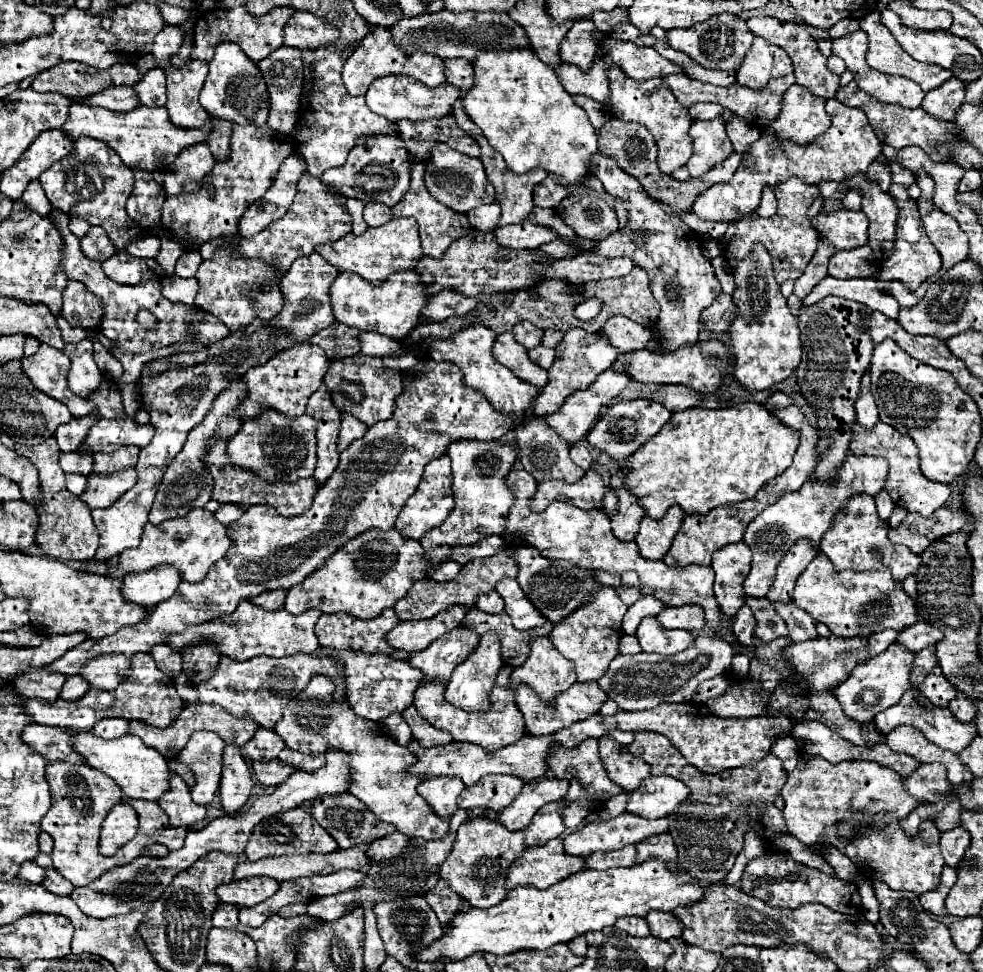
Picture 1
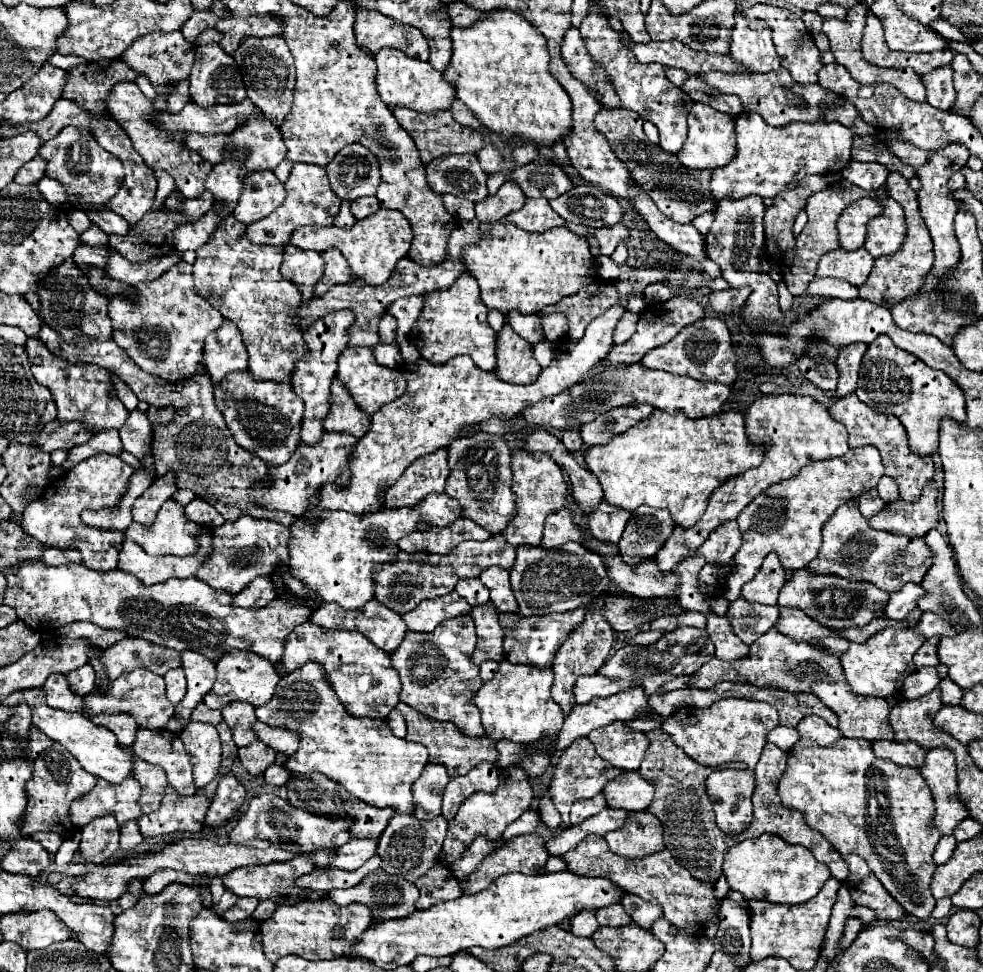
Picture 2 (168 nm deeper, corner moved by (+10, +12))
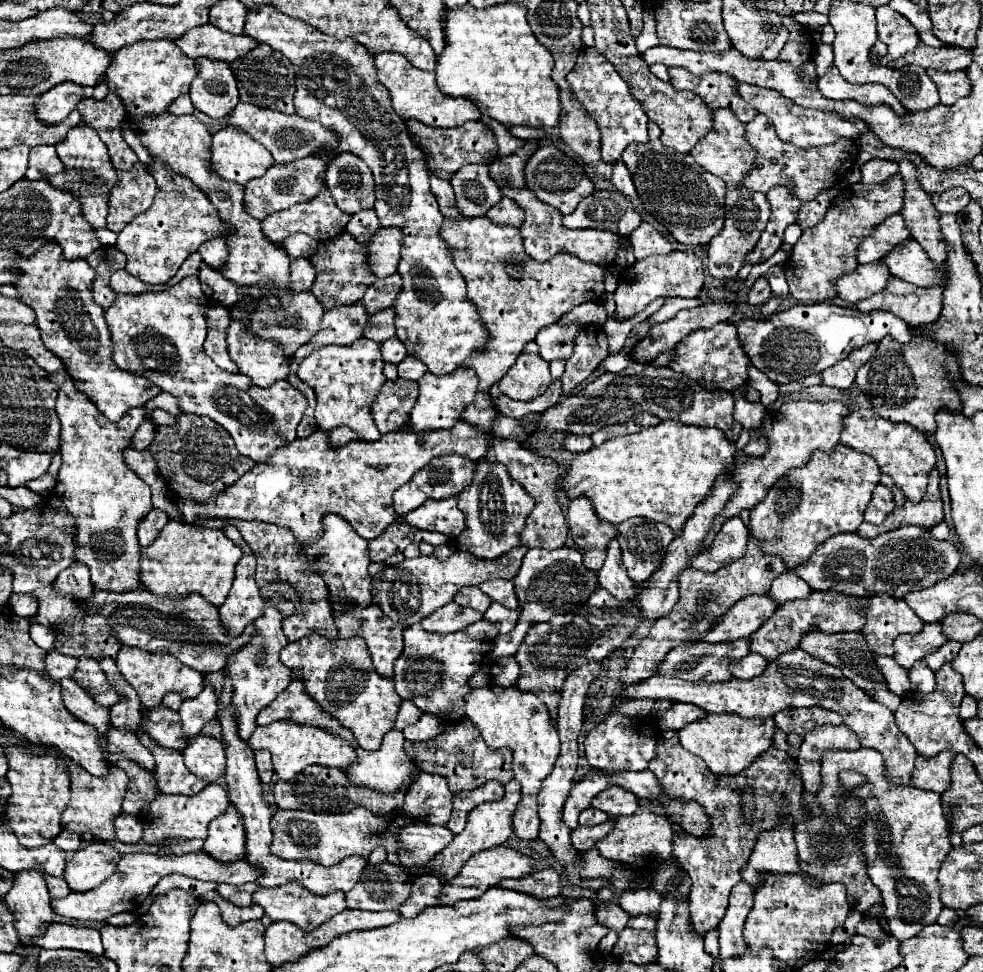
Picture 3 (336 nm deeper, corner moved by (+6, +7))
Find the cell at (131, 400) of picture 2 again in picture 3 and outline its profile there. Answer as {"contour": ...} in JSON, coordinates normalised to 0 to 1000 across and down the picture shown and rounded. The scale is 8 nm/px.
{"contour":[[[166,402],[162,406],[160,406],[160,408],[157,408],[156,410],[154,410],[154,413],[151,413],[150,417],[145,419],[145,422],[149,425],[152,425],[158,420],[166,420],[177,429],[180,429],[180,427],[185,424],[180,409]]]}

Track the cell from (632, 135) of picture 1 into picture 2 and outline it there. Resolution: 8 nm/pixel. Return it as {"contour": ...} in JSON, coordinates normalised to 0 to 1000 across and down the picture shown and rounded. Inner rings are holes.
{"contour":[[[611,111],[609,117],[605,119],[605,132],[620,144],[622,154],[640,173],[644,185],[650,187],[650,191],[654,195],[658,195],[658,200],[668,210],[668,214],[683,226],[699,230],[709,220],[725,216],[729,212],[729,208],[723,204],[723,198],[721,198],[723,175],[705,175],[705,198],[685,193],[687,177],[693,173],[693,169],[691,169],[689,160],[679,158],[670,150],[660,148],[660,142],[654,136],[654,121],[650,121],[650,117],[646,117],[642,113],[634,113],[634,111],[626,111],[626,113]],[[660,150],[664,150],[664,152],[660,152]]]}

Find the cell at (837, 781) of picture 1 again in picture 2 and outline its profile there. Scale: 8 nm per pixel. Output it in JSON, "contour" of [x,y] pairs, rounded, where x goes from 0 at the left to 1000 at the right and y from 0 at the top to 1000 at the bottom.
{"contour":[[[856,759],[856,763],[843,770],[831,767],[829,763],[823,763],[822,769],[817,761],[813,761],[802,773],[801,792],[790,807],[790,817],[797,829],[815,835],[819,848],[835,856],[856,881],[866,877],[876,881],[894,903],[894,907],[898,907],[900,916],[923,936],[925,942],[935,947],[943,947],[947,942],[951,924],[947,922],[945,909],[953,893],[949,887],[949,874],[957,858],[955,854],[947,852],[951,829],[947,813],[933,790],[923,790],[906,782],[890,780],[886,763],[882,761]]]}

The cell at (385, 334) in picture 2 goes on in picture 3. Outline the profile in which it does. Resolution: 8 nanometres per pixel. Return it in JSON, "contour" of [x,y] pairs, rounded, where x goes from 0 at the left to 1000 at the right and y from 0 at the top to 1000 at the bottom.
{"contour":[[[400,347],[400,349],[394,349],[390,355],[388,355],[388,363],[390,363],[390,371],[392,373],[402,373],[406,376],[412,367],[414,367],[414,361],[410,357],[410,353]]]}

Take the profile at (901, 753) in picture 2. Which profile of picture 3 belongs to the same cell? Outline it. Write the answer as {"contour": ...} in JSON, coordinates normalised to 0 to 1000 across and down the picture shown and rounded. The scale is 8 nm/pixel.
{"contour":[[[959,773],[947,781],[935,777],[931,783],[927,808],[959,818],[959,814],[963,814],[967,808],[967,781],[972,781],[969,773]]]}

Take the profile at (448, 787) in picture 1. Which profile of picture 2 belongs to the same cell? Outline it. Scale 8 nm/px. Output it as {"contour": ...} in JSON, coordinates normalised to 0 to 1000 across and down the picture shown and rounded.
{"contour":[[[436,784],[430,790],[430,796],[420,807],[420,825],[422,842],[438,844],[449,837],[449,819],[457,805],[453,788]]]}

